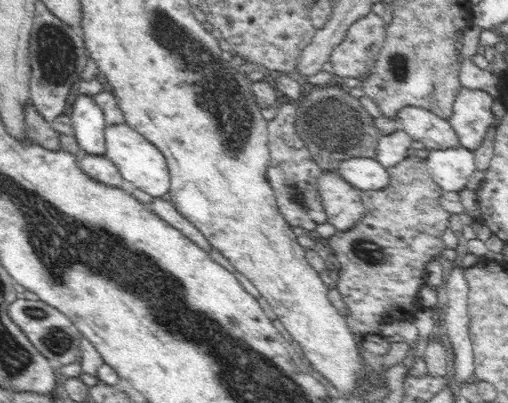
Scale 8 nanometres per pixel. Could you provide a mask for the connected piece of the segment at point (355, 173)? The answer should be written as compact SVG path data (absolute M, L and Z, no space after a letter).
M349 157L339 164L337 173L360 191L380 190L389 183L387 168L370 157Z

